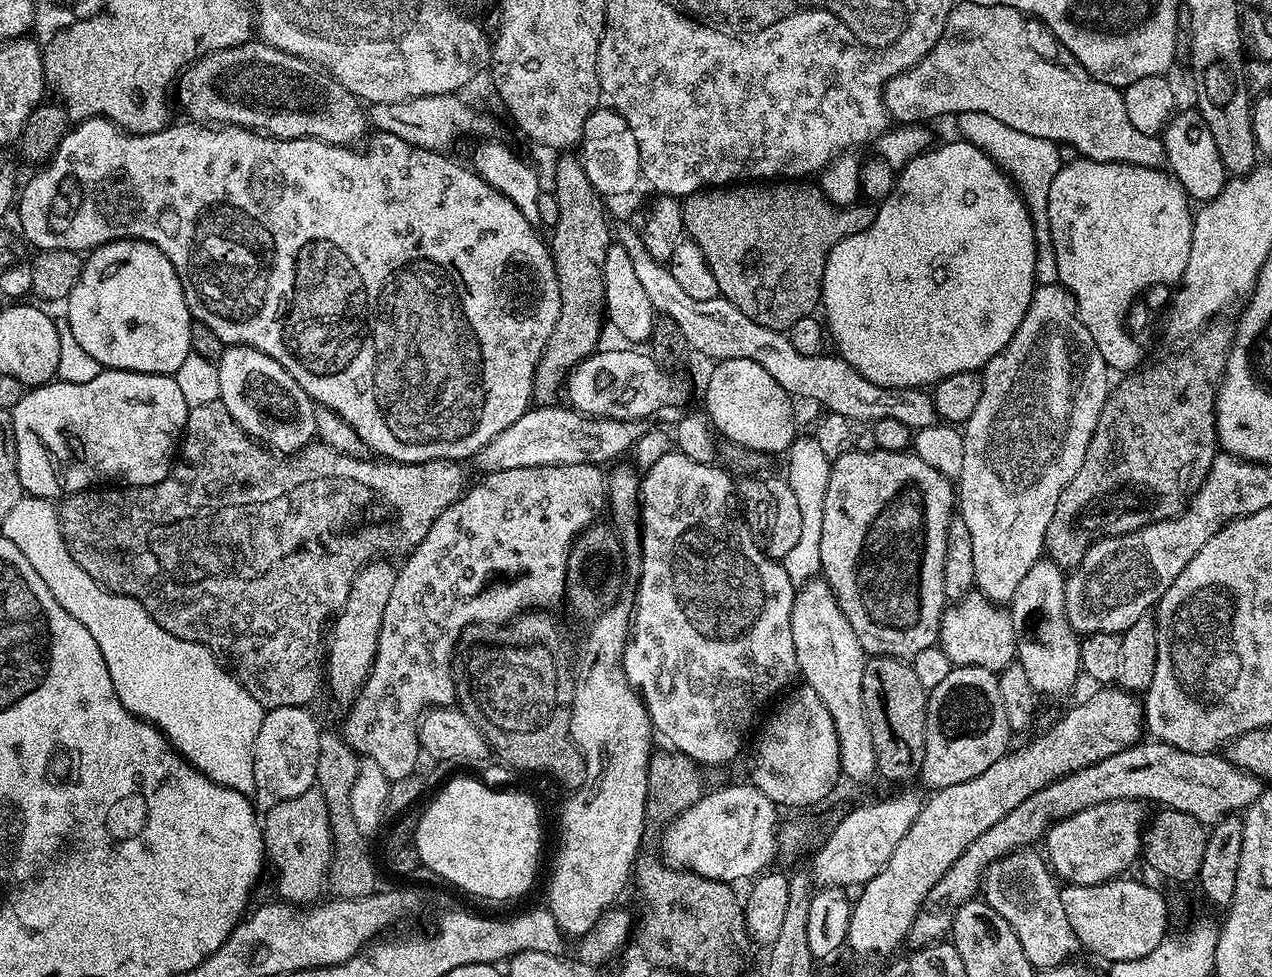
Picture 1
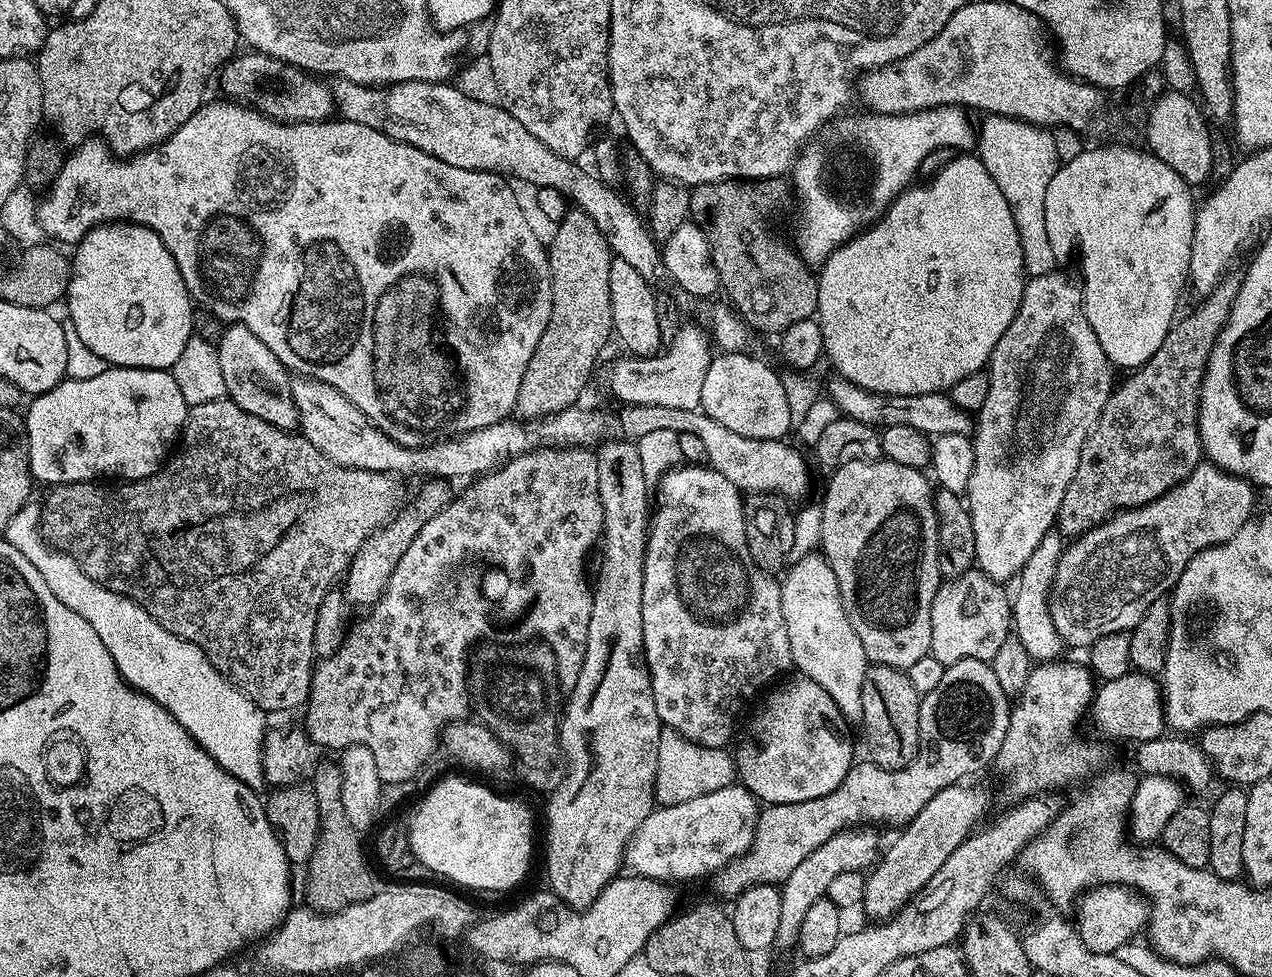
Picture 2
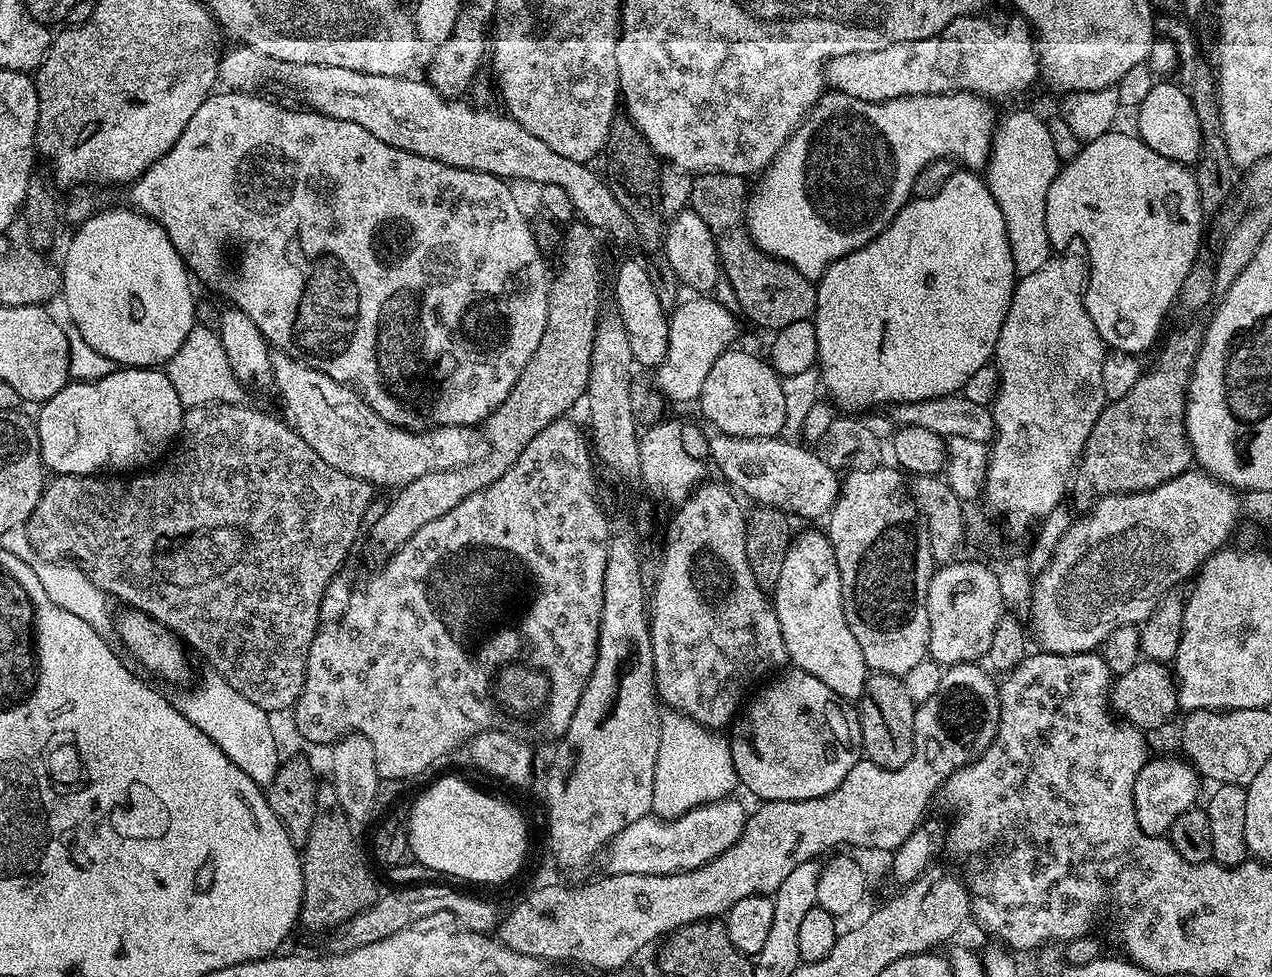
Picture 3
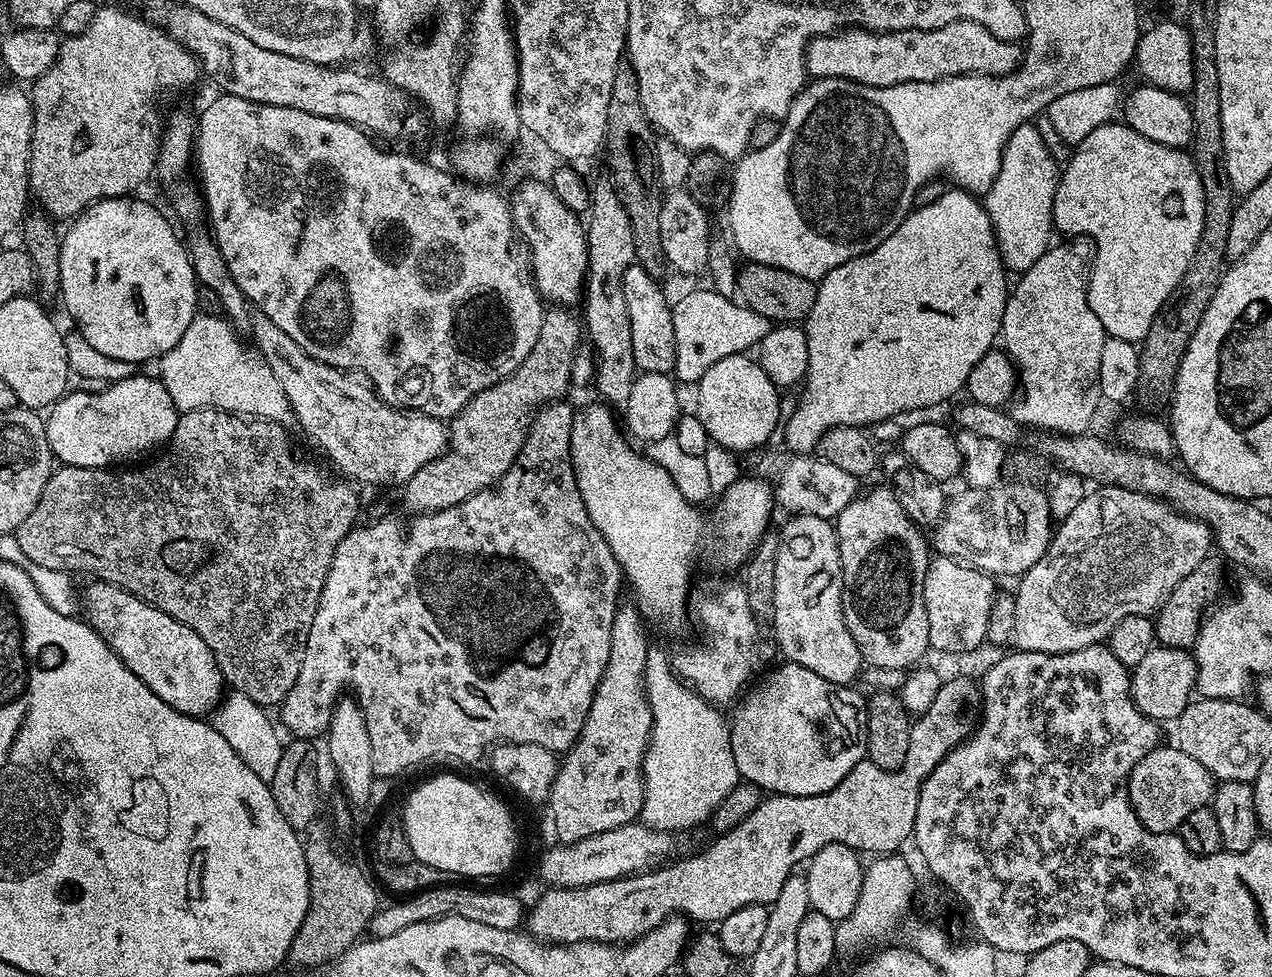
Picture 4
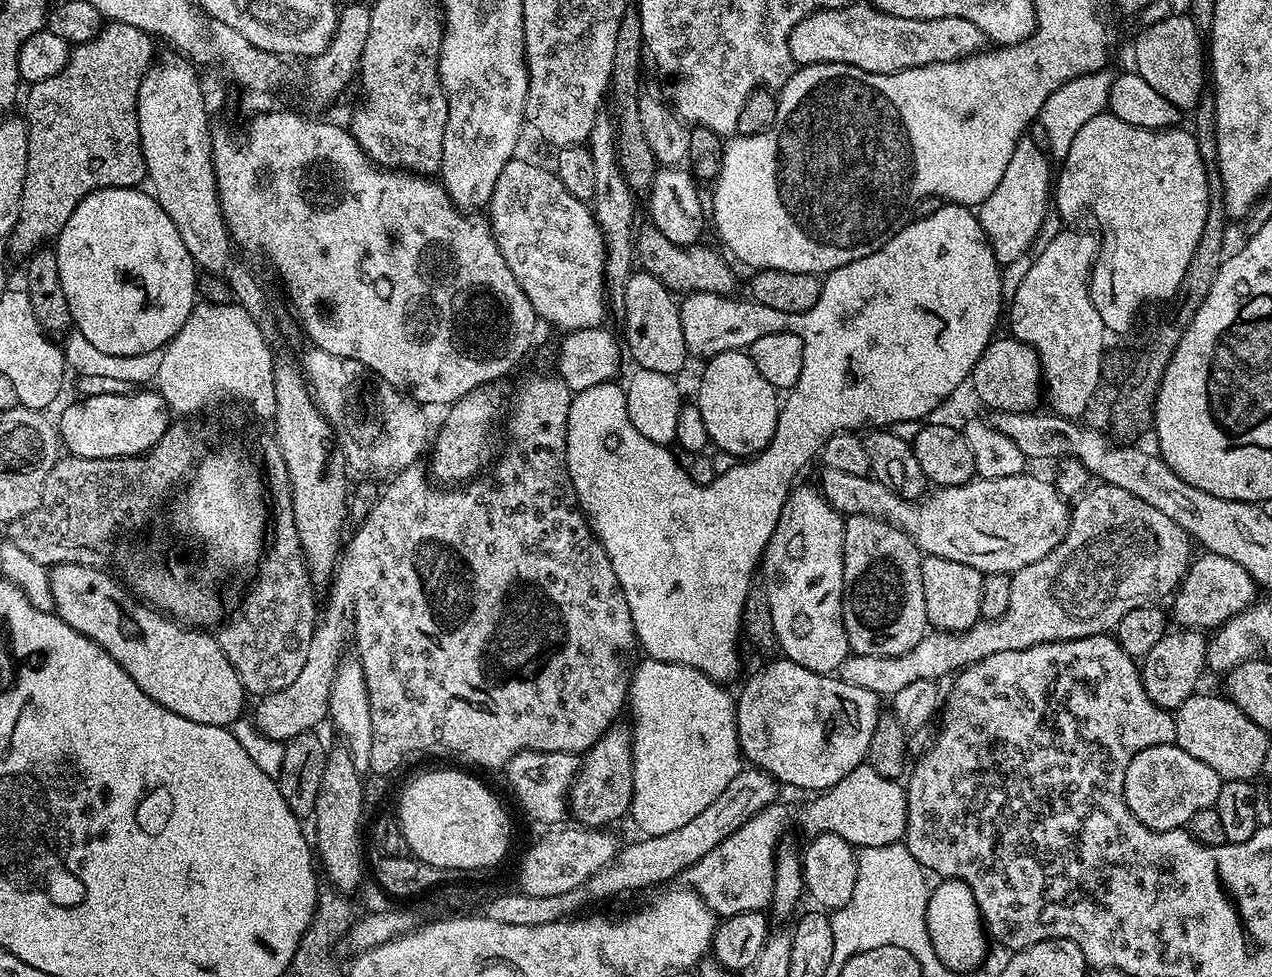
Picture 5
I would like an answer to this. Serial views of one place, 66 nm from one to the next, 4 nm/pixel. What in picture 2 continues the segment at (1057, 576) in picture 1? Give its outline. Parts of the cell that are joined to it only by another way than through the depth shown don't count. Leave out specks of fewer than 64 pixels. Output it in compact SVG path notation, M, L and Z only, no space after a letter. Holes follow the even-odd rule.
M1050 531L1038 542L1036 550L1030 554L1026 566L1017 579L1018 588L1013 597L1013 631L1019 638L1027 654L1036 662L1052 662L1059 659L1064 651L1064 643L1054 627L1053 616L1049 613L1049 598L1052 594L1054 578L1057 576L1058 562L1066 547L1063 535Z

